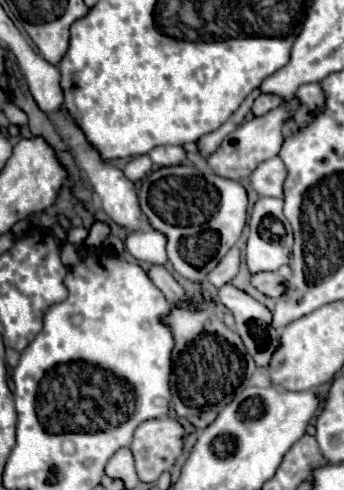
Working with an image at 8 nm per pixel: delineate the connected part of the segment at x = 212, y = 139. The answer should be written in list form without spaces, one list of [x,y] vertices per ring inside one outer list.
[[[254,90],[254,92],[240,104],[240,108],[238,108],[218,130],[214,130],[212,134],[206,134],[204,138],[200,138],[200,140],[196,142],[196,144],[198,144],[198,154],[200,154],[202,158],[208,158],[208,156],[220,146],[220,142],[222,142],[232,130],[236,130],[238,124],[242,124],[242,120],[246,118],[248,110],[252,108],[252,102],[254,102],[258,96],[260,96],[260,90]]]

